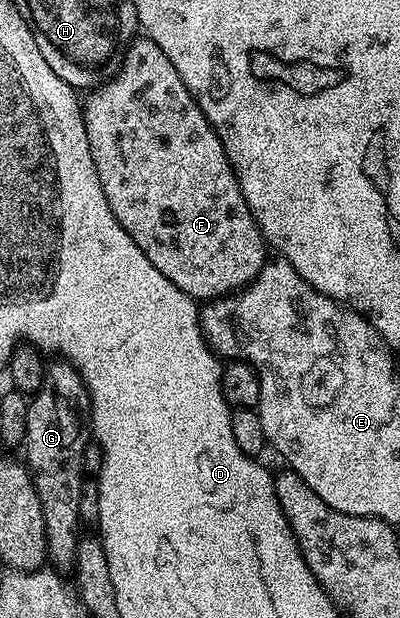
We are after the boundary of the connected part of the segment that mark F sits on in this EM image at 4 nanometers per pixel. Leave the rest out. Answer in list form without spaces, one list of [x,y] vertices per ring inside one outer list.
[[[145,36],[135,37],[122,58],[122,65],[119,66],[117,74],[107,78],[102,85],[93,87],[85,95],[82,119],[86,122],[86,135],[92,160],[96,164],[96,172],[100,176],[104,196],[108,196],[108,208],[112,208],[112,216],[120,220],[120,228],[124,228],[124,232],[128,232],[128,236],[136,240],[140,252],[144,252],[144,256],[148,256],[148,260],[152,260],[152,264],[156,264],[156,268],[160,268],[160,272],[168,276],[168,280],[172,280],[176,288],[180,288],[188,297],[195,300],[213,300],[241,290],[257,276],[260,268],[268,260],[268,253],[266,254],[268,243],[262,237],[262,229],[258,227],[253,212],[244,200],[244,192],[240,188],[238,177],[234,175],[234,169],[228,160],[220,136],[215,132],[213,124],[204,116],[200,104],[192,96],[184,80],[180,80],[180,72],[172,68],[172,60],[168,60],[168,56],[160,52],[160,44]]]

